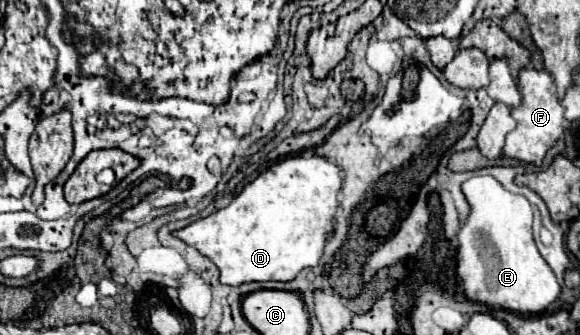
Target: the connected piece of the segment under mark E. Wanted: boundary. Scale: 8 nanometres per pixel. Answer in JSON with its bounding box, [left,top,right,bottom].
[457,177,561,315]

